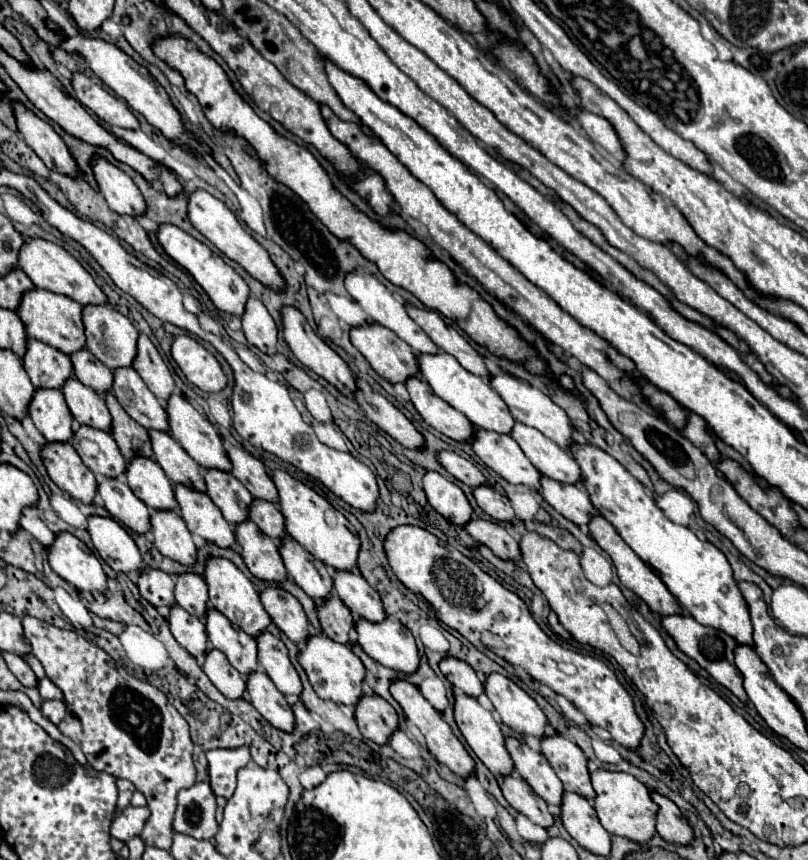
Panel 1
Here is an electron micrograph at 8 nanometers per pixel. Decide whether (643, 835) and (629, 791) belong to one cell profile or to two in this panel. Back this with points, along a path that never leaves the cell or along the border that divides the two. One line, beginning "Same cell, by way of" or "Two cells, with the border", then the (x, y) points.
Same cell, by way of (623, 818)

